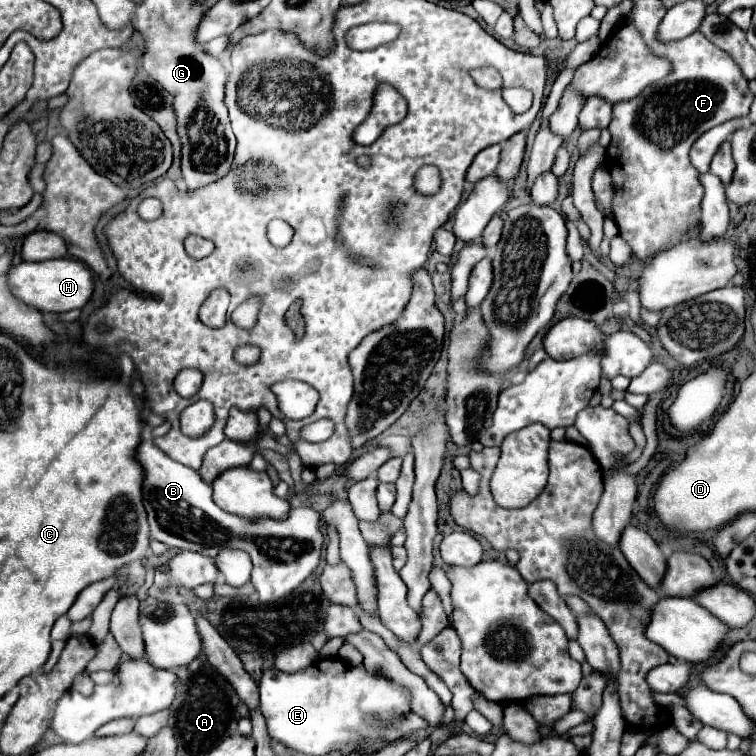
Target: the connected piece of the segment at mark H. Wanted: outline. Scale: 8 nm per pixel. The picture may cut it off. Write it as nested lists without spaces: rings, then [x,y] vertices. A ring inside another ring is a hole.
[[[68,257],[40,261],[40,263],[22,261],[20,265],[12,265],[6,273],[6,283],[16,299],[22,299],[26,305],[46,313],[64,313],[64,311],[80,309],[90,299],[94,289],[90,269],[82,261],[68,259]]]

